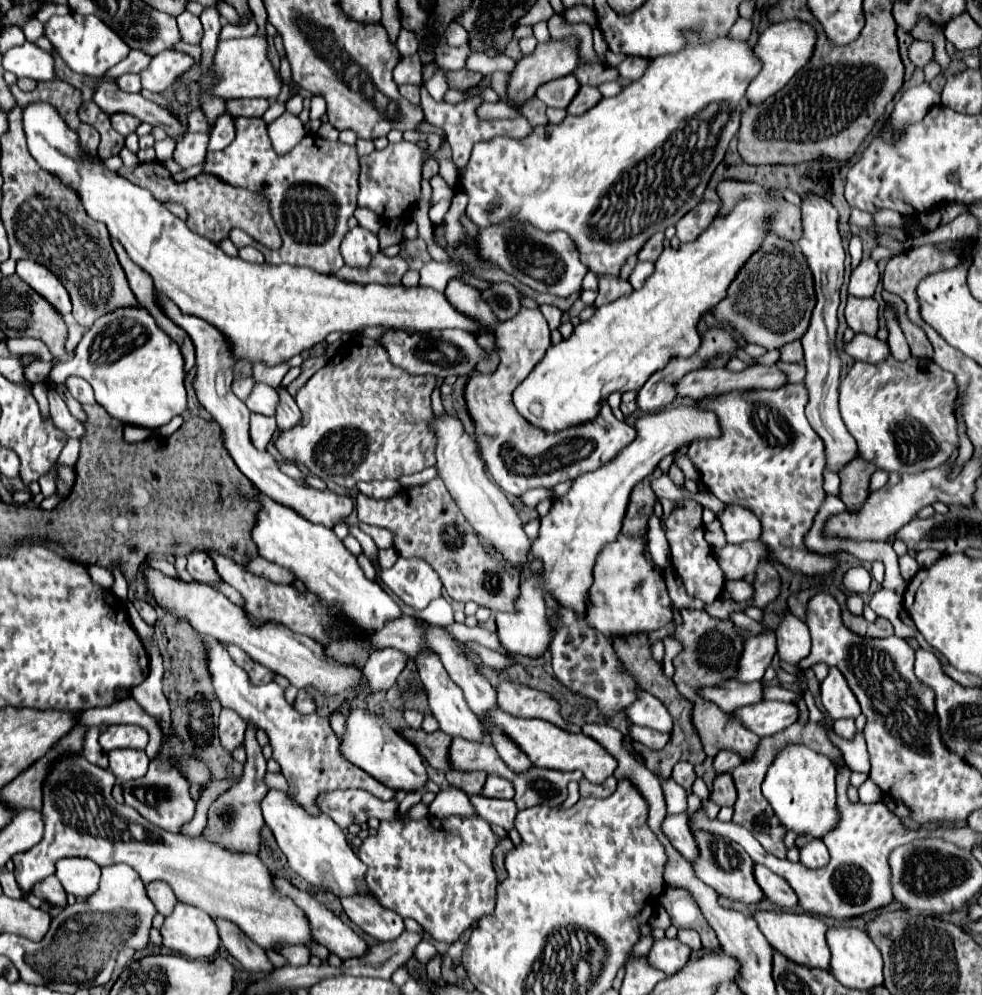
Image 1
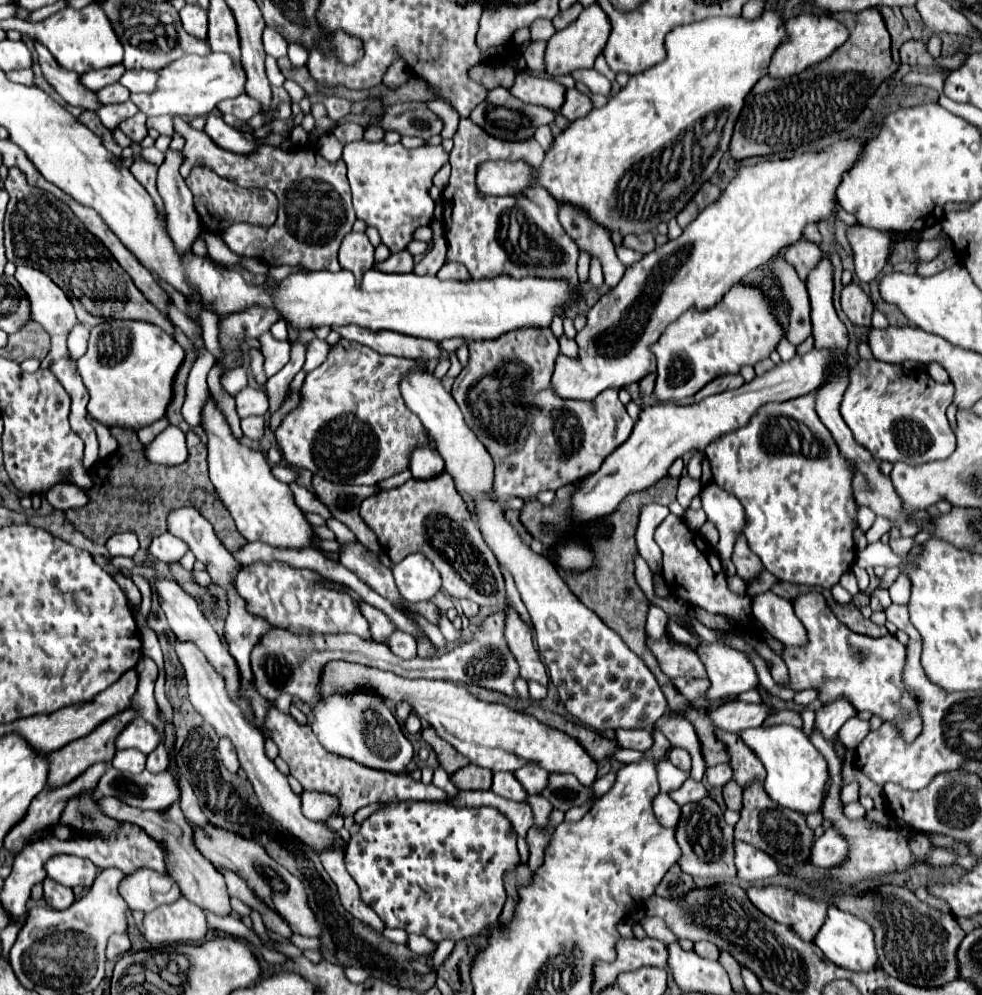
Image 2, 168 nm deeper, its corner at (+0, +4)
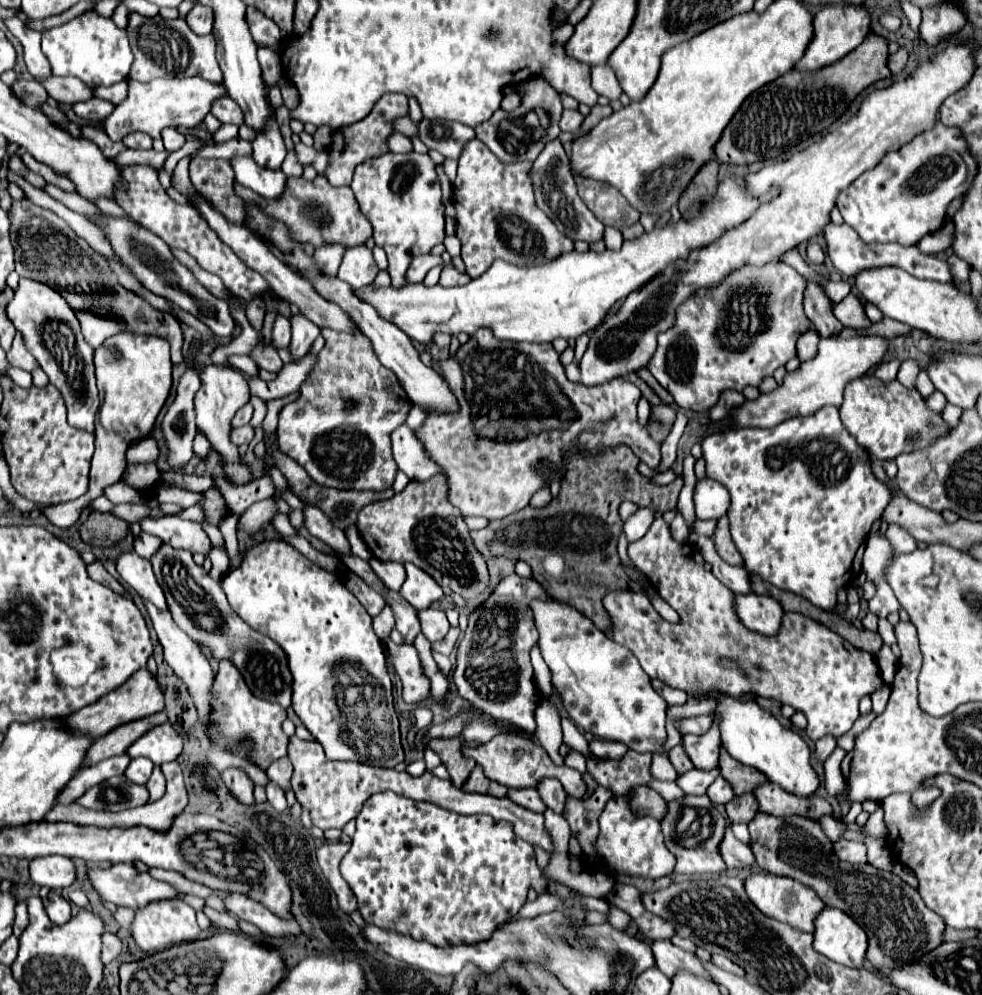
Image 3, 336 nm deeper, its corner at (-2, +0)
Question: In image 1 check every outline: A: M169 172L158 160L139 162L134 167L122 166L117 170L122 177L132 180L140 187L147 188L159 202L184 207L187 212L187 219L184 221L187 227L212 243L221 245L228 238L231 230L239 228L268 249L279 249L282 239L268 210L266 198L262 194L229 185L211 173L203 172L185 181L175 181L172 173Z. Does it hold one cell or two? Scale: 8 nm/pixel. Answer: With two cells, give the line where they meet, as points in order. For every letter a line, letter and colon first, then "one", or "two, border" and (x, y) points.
A: one

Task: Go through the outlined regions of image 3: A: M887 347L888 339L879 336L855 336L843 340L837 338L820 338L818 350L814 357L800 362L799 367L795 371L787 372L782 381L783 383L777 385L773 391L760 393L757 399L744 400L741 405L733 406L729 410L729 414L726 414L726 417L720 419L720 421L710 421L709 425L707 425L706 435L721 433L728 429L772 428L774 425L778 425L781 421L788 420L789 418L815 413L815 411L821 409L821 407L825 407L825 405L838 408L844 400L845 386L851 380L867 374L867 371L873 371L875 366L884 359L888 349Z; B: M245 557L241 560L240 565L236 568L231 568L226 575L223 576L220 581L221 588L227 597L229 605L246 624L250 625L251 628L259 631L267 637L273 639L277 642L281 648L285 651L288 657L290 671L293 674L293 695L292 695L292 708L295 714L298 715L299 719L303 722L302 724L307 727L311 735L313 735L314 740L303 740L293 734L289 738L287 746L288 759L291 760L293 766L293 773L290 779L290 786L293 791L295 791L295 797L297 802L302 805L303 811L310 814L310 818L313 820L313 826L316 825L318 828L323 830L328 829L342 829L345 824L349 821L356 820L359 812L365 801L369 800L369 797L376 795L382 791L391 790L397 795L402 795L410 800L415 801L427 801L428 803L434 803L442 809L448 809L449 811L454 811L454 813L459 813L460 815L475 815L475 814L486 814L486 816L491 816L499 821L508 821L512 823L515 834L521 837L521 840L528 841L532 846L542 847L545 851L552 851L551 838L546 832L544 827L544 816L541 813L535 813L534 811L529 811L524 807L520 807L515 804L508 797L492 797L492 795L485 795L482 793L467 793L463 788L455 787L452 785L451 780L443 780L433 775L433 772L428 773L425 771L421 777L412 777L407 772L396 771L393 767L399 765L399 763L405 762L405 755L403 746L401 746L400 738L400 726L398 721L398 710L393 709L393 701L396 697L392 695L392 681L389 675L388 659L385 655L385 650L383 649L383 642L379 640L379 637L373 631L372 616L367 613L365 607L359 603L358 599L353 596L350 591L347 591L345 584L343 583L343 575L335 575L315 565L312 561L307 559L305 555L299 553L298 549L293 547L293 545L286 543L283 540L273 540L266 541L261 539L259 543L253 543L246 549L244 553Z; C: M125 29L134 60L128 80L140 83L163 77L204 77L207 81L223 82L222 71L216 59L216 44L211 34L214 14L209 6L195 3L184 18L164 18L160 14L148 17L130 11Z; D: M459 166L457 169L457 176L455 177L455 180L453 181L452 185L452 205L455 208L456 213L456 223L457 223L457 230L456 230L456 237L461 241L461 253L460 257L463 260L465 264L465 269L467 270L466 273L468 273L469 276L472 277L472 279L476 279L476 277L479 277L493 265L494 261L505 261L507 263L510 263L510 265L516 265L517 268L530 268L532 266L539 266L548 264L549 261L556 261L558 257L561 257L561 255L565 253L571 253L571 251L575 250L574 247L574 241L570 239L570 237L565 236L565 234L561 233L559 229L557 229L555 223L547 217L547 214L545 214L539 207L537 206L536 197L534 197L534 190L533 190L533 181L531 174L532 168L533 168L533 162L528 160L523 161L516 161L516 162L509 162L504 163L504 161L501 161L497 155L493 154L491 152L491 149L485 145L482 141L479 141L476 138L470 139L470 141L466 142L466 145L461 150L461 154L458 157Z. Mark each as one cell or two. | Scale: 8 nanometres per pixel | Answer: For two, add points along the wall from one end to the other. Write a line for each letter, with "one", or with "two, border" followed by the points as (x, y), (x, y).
A: one
B: two, border (314, 740), (329, 759), (351, 760), (371, 766), (392, 768)
C: two, border (184, 17), (186, 24), (197, 34), (210, 34)
D: one

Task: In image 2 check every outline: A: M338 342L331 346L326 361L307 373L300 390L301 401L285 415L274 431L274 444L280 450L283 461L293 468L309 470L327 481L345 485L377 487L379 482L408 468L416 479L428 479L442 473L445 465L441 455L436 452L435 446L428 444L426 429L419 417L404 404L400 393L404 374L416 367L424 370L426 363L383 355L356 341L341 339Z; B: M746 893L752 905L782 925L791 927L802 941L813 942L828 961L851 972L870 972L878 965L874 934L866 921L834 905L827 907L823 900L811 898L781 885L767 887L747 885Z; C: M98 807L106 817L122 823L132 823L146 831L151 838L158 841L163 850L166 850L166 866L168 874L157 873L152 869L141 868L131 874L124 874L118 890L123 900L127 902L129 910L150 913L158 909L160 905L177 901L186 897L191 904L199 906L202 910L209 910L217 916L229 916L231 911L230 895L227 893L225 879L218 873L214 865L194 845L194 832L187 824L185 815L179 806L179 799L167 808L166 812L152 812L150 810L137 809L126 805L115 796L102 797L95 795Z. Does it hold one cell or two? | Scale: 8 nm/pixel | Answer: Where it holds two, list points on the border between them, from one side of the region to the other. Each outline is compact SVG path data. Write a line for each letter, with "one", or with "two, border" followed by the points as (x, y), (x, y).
A: two, border (427, 443), (419, 444), (408, 455), (408, 467)
B: two, border (828, 907), (824, 921), (814, 935), (813, 941)
C: two, border (169, 873), (177, 885), (182, 896)

